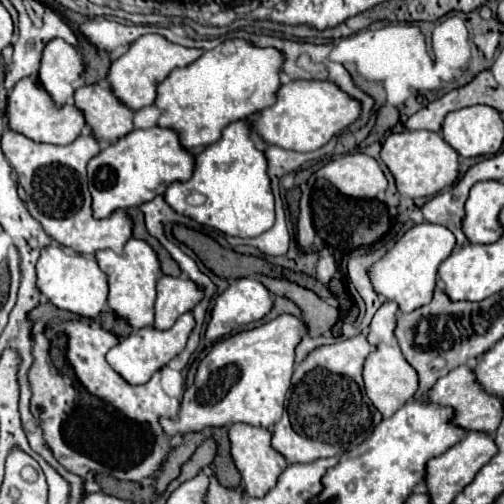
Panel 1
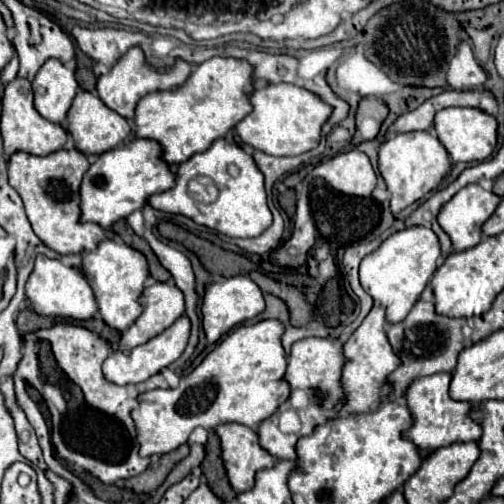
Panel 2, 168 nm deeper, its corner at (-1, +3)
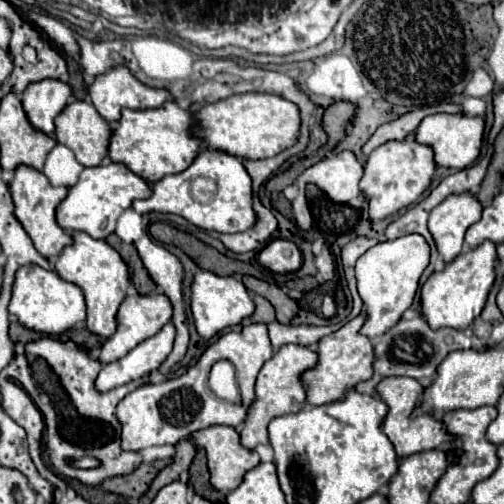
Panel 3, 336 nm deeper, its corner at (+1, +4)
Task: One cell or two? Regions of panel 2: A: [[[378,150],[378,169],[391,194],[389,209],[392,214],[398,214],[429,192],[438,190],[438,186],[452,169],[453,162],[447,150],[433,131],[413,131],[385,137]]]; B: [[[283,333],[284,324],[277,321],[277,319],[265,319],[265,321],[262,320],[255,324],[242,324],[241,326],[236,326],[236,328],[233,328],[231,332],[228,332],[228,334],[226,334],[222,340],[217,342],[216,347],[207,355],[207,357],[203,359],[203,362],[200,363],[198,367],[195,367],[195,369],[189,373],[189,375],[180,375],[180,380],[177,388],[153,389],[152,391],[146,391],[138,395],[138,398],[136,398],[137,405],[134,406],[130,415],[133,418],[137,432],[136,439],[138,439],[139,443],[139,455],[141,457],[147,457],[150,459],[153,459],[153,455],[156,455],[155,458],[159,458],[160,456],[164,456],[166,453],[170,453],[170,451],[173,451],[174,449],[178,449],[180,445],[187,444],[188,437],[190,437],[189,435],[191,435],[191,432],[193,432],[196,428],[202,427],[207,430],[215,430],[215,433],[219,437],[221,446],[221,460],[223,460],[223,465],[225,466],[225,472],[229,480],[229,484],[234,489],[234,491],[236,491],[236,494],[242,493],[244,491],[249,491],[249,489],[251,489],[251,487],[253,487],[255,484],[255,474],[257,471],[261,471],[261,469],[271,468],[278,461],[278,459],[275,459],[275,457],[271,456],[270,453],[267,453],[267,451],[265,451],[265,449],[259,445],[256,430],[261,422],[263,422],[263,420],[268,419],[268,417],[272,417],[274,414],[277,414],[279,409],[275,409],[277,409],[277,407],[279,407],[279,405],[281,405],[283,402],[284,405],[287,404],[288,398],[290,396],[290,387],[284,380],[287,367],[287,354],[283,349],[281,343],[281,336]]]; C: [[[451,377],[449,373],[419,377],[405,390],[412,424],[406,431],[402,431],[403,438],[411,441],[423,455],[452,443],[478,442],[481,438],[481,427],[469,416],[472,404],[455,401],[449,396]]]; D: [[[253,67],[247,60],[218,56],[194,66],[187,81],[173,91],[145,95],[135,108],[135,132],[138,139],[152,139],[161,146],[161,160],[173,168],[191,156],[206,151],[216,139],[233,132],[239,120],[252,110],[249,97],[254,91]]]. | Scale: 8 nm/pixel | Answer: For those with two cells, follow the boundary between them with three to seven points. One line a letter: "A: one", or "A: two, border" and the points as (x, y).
A: one
B: two, border (213, 429), (222, 422), (239, 422), (255, 430)
C: one
D: one

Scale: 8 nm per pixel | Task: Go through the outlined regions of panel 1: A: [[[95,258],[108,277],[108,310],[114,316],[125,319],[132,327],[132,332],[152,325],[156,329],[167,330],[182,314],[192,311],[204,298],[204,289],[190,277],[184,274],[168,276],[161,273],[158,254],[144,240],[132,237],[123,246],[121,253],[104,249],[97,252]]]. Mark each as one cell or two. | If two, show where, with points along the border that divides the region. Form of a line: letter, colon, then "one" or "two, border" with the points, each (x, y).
A: two, border (161, 273), (156, 283), (153, 324)

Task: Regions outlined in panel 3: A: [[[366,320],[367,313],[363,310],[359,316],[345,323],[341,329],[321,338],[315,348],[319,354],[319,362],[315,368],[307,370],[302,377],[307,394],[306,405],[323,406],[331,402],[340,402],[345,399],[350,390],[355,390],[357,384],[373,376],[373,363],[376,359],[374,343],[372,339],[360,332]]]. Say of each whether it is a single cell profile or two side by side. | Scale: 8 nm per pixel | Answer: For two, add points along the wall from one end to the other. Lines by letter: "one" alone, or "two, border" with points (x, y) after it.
A: one

